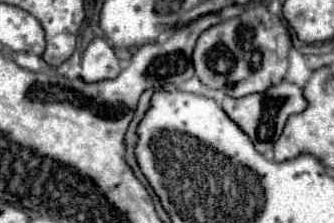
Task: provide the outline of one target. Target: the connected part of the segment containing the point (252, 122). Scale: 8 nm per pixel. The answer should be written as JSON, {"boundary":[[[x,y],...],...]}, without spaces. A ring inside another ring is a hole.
{"boundary":[[[290,81],[278,83],[278,85],[270,87],[266,93],[254,93],[254,95],[246,95],[240,99],[226,97],[222,101],[222,109],[226,111],[226,115],[252,139],[258,153],[272,149],[272,145],[276,143],[276,139],[280,137],[280,133],[286,125],[286,119],[294,113],[304,111],[306,107],[308,107],[308,101],[306,101],[302,89]]]}

